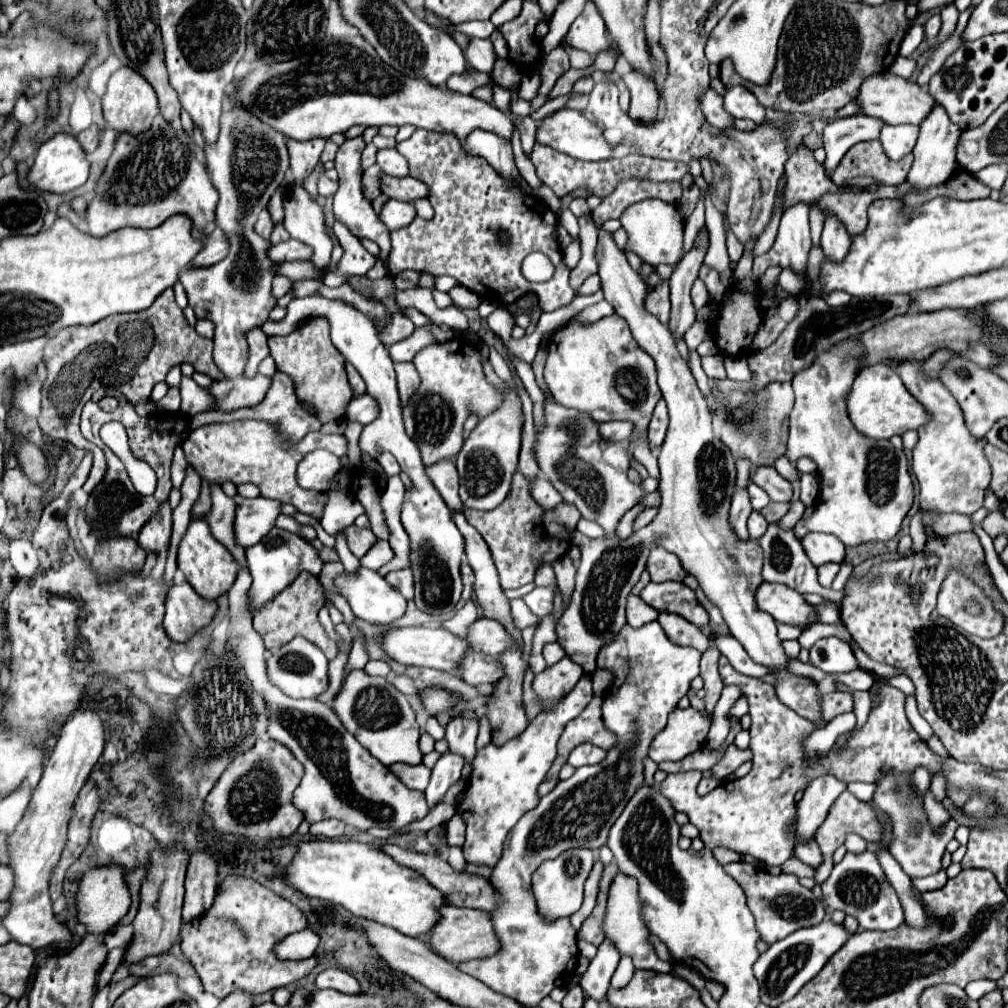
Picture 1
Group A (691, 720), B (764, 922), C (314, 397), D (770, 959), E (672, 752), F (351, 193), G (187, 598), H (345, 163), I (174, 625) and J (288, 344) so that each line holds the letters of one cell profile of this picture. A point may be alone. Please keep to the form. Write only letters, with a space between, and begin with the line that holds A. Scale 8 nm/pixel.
A E
B
C J
D
F H
G I

